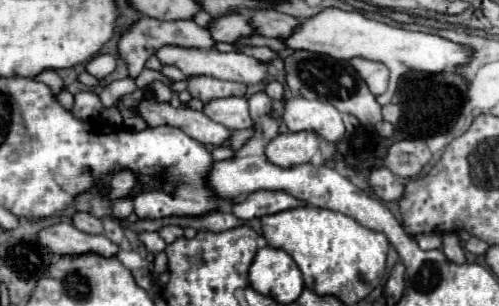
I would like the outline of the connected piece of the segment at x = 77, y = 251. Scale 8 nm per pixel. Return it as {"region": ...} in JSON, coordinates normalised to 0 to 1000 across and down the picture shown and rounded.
{"region":[[[138,729],[94,742],[78,761],[82,801],[98,807],[110,833],[170,833],[194,827],[206,840],[234,840],[238,801],[210,768],[174,768]]]}

